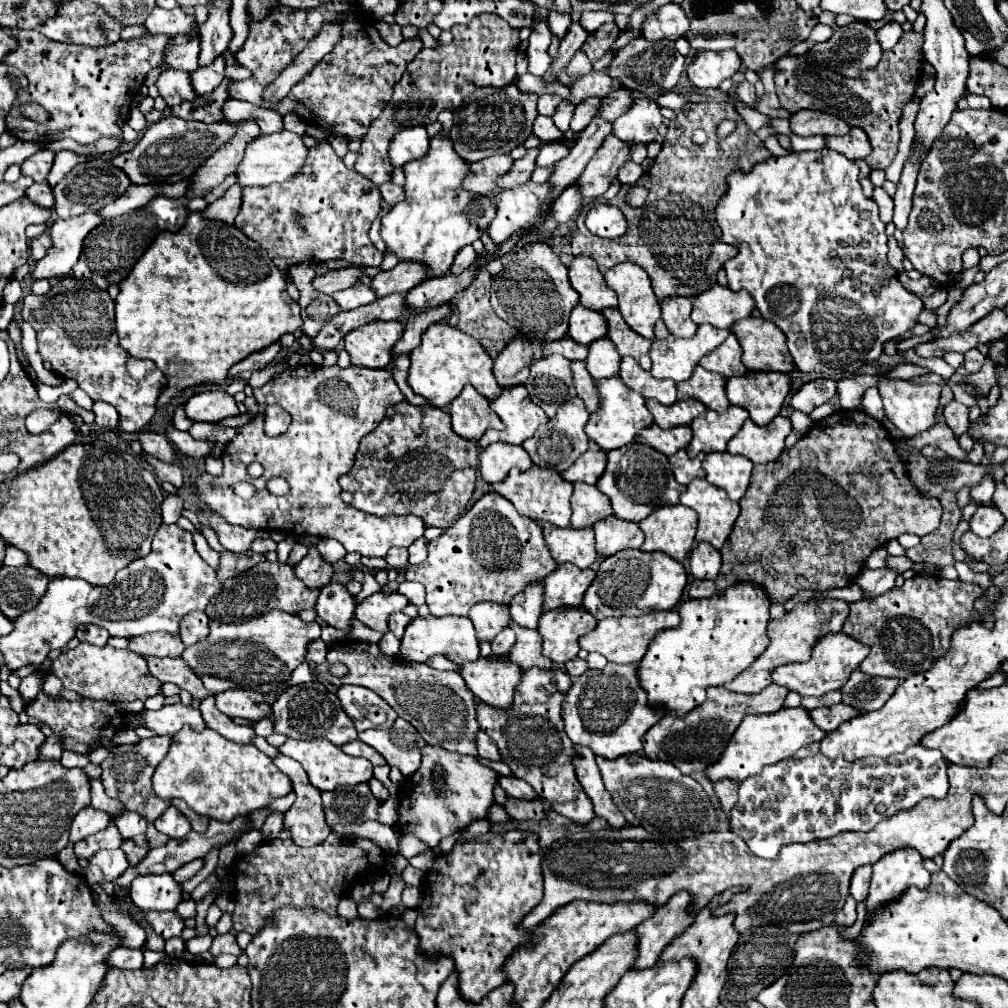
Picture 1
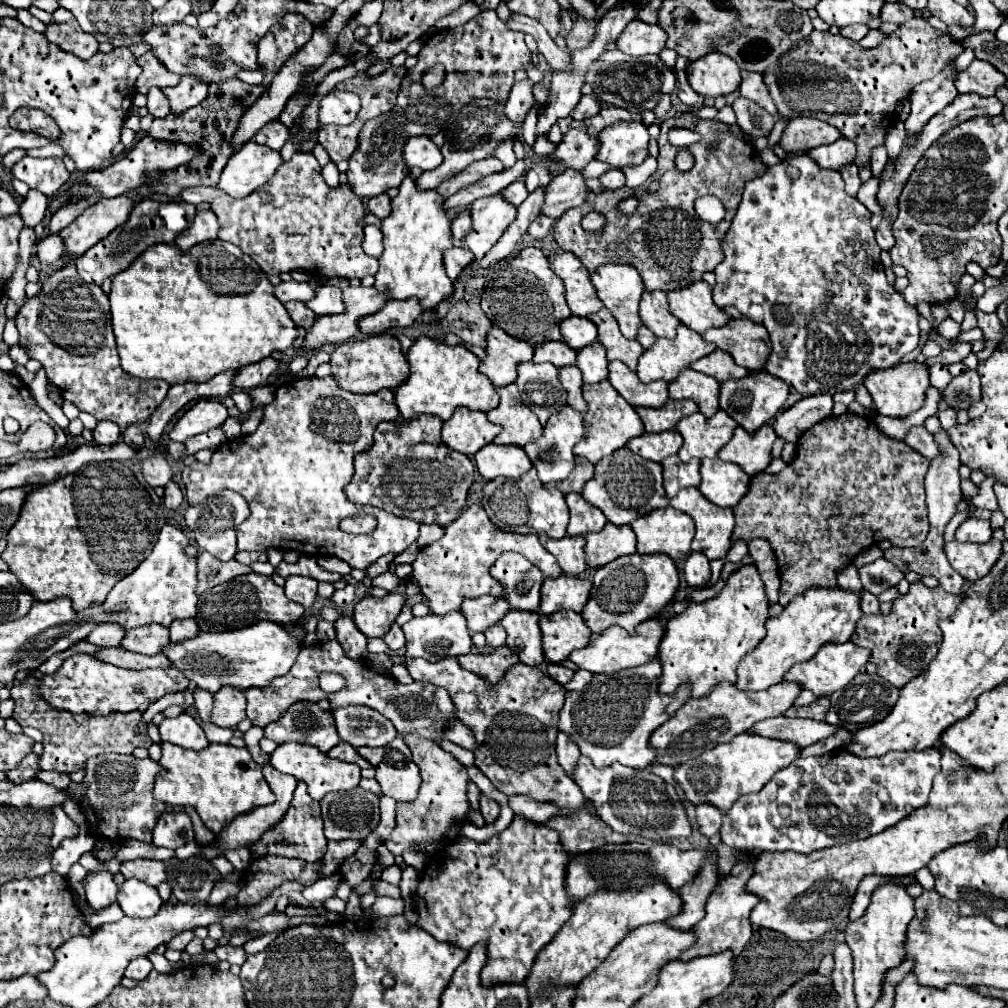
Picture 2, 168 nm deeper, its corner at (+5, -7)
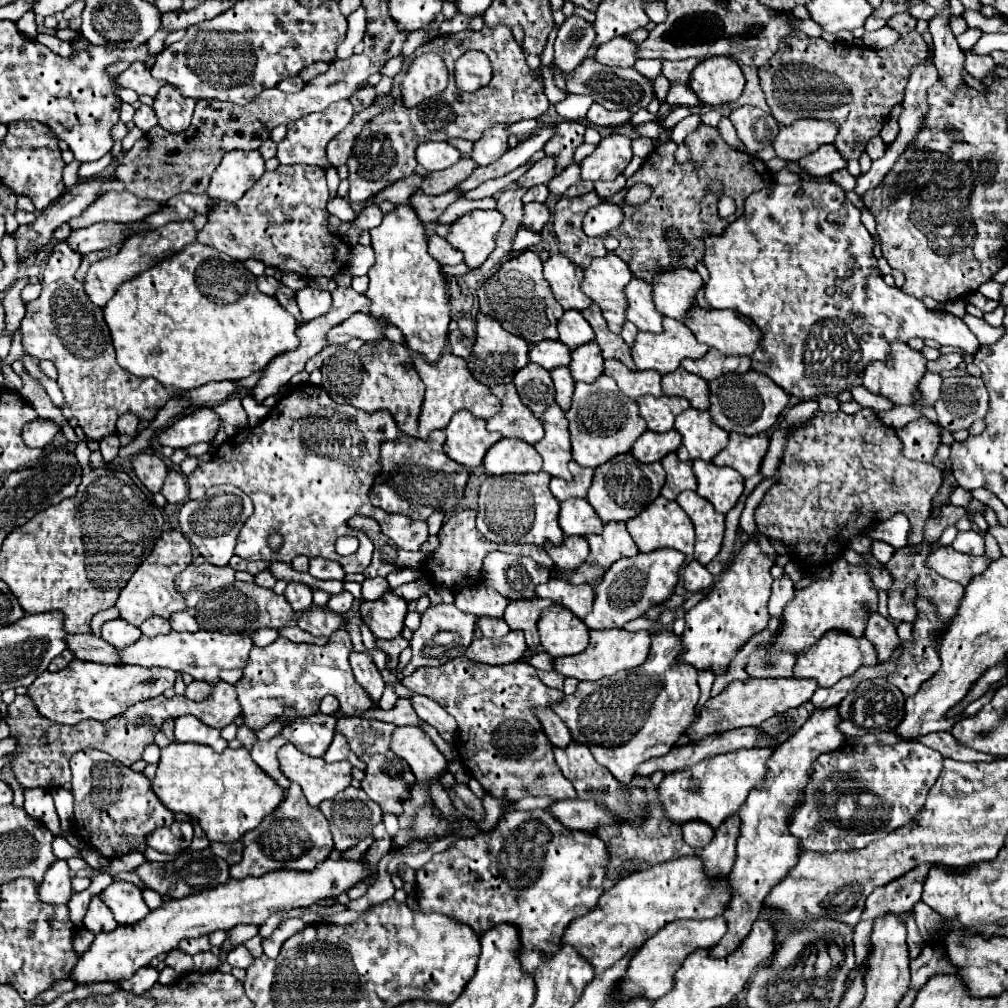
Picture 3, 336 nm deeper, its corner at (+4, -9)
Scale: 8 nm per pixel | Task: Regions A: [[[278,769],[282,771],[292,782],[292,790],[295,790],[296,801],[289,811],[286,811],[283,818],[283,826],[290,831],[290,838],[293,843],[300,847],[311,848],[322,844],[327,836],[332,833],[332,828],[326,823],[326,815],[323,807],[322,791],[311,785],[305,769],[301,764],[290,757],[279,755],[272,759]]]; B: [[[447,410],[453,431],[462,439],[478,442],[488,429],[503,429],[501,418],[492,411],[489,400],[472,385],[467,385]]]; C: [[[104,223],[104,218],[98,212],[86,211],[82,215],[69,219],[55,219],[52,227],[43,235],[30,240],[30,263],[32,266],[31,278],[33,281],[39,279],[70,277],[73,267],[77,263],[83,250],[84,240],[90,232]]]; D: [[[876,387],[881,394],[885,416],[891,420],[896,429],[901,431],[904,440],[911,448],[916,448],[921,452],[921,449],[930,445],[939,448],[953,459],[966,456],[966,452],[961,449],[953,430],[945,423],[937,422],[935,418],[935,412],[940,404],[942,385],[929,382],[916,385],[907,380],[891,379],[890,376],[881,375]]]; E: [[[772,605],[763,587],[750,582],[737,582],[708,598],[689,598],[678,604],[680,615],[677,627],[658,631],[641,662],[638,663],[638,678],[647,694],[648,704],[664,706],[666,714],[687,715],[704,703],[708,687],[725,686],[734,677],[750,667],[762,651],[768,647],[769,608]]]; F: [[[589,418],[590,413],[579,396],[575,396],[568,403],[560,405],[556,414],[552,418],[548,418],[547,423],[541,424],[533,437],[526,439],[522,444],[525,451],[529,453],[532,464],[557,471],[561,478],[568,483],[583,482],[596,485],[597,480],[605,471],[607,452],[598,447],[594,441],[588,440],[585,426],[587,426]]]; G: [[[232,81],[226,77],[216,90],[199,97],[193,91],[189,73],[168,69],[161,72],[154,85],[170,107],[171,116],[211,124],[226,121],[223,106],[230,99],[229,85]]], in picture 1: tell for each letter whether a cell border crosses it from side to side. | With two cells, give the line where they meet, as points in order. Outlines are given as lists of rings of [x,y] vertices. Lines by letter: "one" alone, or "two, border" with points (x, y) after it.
A: one
B: one
C: two, border (48, 231), (51, 245), (42, 258), (32, 263)
D: two, border (938, 422), (922, 431), (906, 440)
E: one
F: two, border (588, 440), (586, 451), (559, 473)
G: two, border (197, 97), (174, 104), (170, 108)

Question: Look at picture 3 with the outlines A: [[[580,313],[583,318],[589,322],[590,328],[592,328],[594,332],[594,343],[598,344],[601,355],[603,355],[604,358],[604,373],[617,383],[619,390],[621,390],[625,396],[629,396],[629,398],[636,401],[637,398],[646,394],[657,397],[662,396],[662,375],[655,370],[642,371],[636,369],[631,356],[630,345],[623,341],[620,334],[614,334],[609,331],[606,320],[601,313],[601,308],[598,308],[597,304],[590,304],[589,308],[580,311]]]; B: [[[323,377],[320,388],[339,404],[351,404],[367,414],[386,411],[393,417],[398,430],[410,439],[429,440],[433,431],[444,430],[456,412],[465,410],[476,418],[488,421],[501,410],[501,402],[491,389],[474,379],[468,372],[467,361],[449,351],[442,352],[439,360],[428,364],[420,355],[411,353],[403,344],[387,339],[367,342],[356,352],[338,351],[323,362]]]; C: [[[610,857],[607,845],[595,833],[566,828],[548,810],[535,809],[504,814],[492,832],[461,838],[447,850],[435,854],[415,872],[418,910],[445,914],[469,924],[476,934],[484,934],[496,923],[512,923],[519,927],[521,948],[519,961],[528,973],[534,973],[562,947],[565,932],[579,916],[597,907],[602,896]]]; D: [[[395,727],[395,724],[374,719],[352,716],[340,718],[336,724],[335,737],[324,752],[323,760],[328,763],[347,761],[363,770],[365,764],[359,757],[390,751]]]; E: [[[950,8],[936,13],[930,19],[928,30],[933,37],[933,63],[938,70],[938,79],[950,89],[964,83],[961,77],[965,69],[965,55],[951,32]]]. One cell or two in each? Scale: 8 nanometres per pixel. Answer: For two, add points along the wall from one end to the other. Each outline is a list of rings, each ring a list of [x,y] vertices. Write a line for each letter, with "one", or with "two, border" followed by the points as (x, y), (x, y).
A: two, border (604, 359), (617, 359), (630, 369), (635, 369)
B: two, border (413, 355), (412, 364), (414, 370), (424, 387), (422, 403), (417, 418), (419, 438)
C: one
D: two, border (336, 733), (341, 732), (343, 734), (348, 745), (358, 757)
E: one

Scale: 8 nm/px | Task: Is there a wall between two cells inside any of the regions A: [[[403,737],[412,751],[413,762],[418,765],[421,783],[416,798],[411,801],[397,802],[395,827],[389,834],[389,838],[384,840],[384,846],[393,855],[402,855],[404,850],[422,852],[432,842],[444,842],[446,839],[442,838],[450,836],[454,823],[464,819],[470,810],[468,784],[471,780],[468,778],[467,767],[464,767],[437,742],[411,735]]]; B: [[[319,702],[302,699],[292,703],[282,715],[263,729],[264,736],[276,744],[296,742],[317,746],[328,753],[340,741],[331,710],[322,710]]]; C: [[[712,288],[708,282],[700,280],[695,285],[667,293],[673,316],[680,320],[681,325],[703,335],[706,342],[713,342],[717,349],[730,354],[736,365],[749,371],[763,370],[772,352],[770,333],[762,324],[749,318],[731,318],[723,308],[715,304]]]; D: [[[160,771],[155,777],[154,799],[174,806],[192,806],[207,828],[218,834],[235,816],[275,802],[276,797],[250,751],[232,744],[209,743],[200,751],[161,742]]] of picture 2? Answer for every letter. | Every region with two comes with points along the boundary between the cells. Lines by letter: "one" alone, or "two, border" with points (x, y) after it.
A: one
B: one
C: two, border (731, 319), (721, 326), (708, 328), (702, 334)
D: one

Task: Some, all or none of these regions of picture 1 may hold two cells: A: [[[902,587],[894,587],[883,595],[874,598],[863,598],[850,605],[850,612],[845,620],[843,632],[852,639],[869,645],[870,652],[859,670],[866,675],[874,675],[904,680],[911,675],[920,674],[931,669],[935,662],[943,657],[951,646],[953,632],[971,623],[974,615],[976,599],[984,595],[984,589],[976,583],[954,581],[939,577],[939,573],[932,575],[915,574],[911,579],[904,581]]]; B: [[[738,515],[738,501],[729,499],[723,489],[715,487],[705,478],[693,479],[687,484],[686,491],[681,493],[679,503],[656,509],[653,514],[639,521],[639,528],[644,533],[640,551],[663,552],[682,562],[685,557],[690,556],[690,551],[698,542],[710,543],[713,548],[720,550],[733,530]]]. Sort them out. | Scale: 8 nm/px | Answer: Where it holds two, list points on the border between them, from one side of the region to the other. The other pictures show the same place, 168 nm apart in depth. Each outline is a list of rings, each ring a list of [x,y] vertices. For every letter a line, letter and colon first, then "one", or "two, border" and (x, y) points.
A: one
B: two, border (679, 502), (689, 506), (696, 513), (697, 526), (694, 534), (696, 542)

